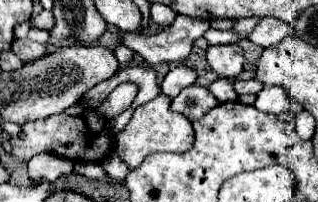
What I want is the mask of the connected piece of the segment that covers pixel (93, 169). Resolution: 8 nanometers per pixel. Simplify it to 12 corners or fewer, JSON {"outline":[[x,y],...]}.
{"outline":[[96,162],[86,164],[86,168],[74,166],[74,170],[88,178],[108,178],[112,180],[104,168]]}

